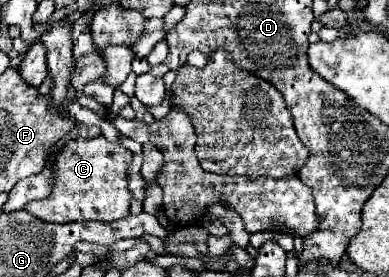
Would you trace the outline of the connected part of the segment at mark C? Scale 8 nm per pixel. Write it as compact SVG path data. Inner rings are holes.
M98 135L92 139L70 139L60 149L54 165L56 181L46 199L28 203L26 211L42 221L116 221L128 215L132 193L128 189L128 167L134 153L118 143L110 143Z

